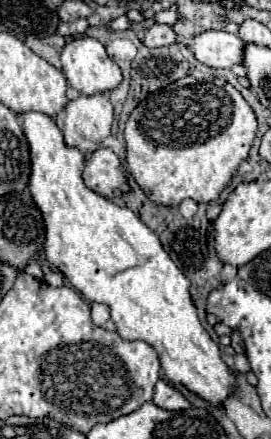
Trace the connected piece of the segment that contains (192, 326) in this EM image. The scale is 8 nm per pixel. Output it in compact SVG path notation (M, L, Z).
M20 113L22 129L30 147L30 179L28 191L42 213L46 239L44 239L44 255L50 265L58 267L70 285L80 291L90 303L104 303L112 311L112 321L116 323L118 333L128 339L140 339L154 345L160 365L166 377L172 383L180 383L188 387L192 393L202 399L222 405L226 395L234 387L234 377L228 371L228 365L222 361L218 345L210 339L206 329L202 327L196 307L190 299L190 281L182 275L182 271L174 265L170 255L162 251L162 245L154 231L150 231L128 207L118 207L110 199L94 193L82 181L84 155L76 147L68 147L64 143L64 135L56 125L56 119L46 113Z

